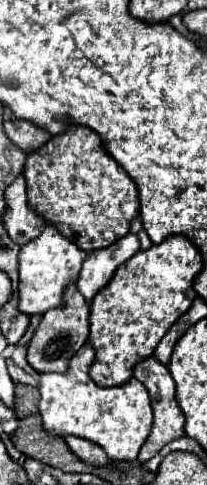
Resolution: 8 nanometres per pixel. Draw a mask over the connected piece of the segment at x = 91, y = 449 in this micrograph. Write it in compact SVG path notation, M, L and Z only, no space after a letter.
M64 436L64 440L66 440L68 448L70 448L80 460L84 460L86 464L92 464L92 466L100 468L100 466L104 466L104 464L110 462L108 456L106 456L106 452L104 452L100 446L96 446L94 442L88 442L88 440L76 438L76 436Z

